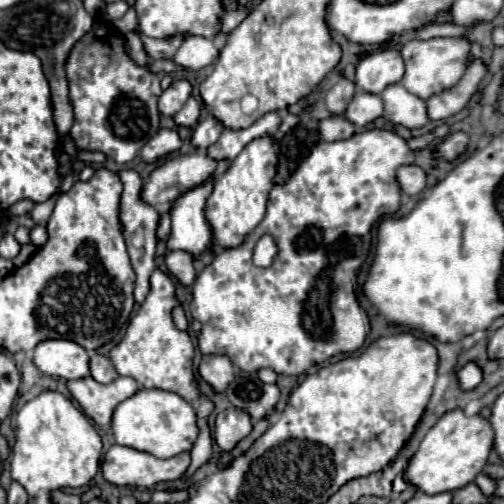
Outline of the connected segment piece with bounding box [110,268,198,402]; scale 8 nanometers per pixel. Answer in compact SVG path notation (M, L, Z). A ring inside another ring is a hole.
M156 268L150 276L150 292L138 312L130 318L122 342L112 348L110 360L114 362L120 376L130 376L138 380L144 388L158 388L180 394L184 400L194 402L198 398L198 388L194 386L192 356L194 346L188 332L182 332L172 322L172 308L178 306L176 284L170 274Z

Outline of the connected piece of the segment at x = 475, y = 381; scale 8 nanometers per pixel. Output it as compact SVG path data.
M476 362L464 364L464 366L456 372L456 376L458 376L458 382L460 382L460 390L474 390L474 388L482 382L482 378L484 378L482 368L480 368Z

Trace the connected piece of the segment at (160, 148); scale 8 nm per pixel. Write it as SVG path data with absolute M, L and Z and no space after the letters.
M162 128L154 138L150 138L150 142L146 142L140 156L146 164L154 164L156 160L164 158L166 154L180 150L180 146L182 146L182 142L178 138L178 132Z

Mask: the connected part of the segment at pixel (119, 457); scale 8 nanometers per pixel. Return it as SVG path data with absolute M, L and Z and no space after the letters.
M114 444L106 456L104 456L104 462L102 462L102 474L104 478L114 484L114 486L134 486L134 488L152 488L164 480L176 480L180 478L186 468L190 464L190 454L178 454L174 458L168 458L168 460L160 460L160 458L154 458L152 454L148 452L140 452L140 450L134 450L134 448L128 448L128 446L120 446L120 444Z

